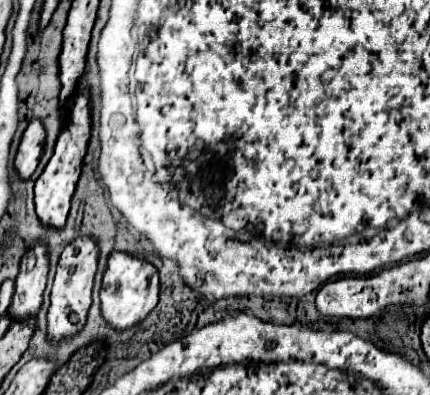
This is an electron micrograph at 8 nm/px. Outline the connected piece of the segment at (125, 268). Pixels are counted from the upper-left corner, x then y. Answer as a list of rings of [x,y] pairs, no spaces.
[[[112,251],[108,265],[104,269],[102,289],[100,289],[100,303],[102,303],[102,317],[104,321],[118,329],[130,329],[138,325],[158,303],[158,269],[146,261],[130,257],[122,251]]]

